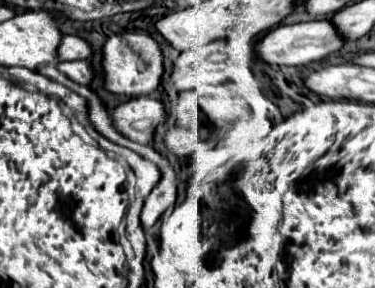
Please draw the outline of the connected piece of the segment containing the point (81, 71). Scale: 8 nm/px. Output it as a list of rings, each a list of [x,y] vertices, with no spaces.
[[[64,61],[64,63],[58,63],[58,71],[64,73],[74,83],[80,83],[80,85],[88,85],[92,81],[92,77],[94,77],[92,67],[90,67],[88,61]]]

